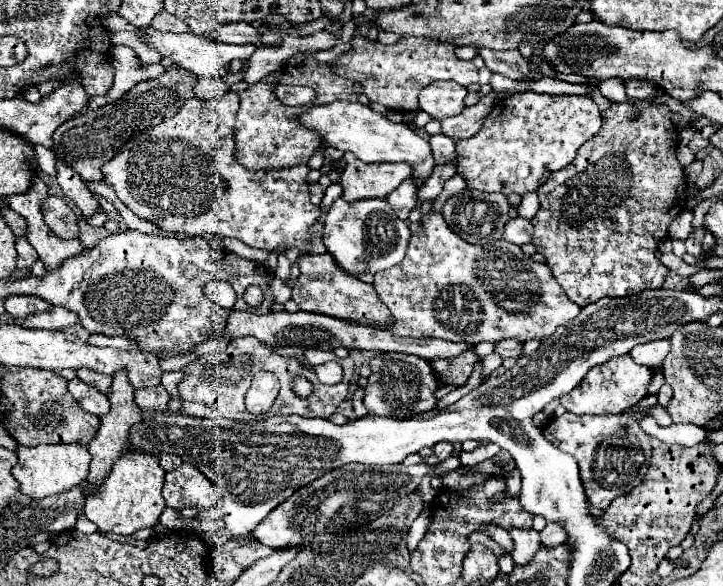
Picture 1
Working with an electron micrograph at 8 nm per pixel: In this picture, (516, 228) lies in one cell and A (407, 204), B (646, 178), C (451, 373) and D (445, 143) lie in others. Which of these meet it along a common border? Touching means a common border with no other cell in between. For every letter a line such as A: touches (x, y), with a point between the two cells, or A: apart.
A: apart
B: touches (533, 230)
C: apart
D: apart

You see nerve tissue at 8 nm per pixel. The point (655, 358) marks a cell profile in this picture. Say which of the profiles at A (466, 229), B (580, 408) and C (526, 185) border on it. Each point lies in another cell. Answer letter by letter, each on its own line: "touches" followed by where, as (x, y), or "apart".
A: apart
B: touches (639, 363)
C: apart

